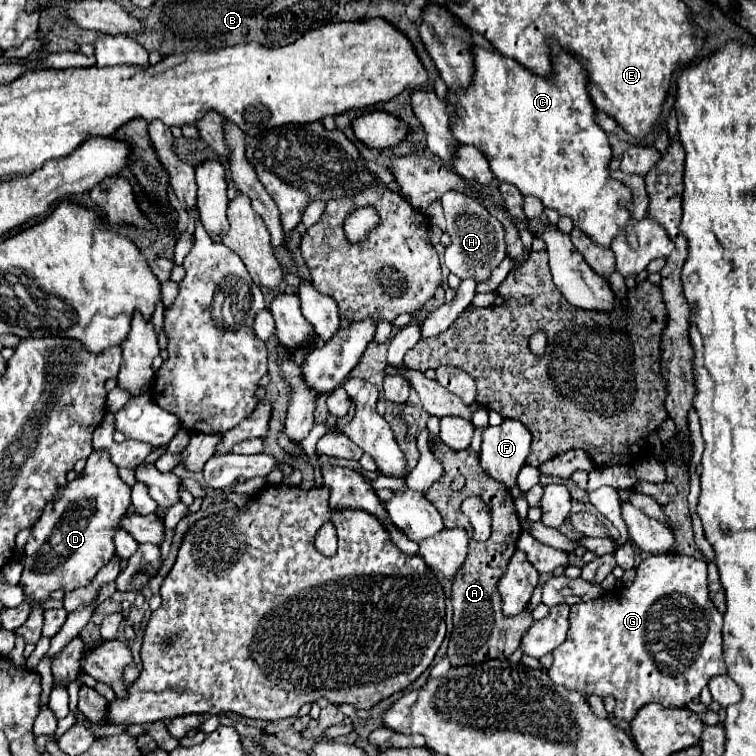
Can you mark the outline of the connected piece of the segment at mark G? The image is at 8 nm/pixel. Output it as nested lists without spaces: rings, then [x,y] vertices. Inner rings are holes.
[[[653,554],[649,558],[645,558],[639,566],[637,566],[637,576],[633,580],[631,586],[621,586],[619,590],[611,590],[605,592],[603,596],[589,600],[589,602],[579,602],[571,606],[571,614],[569,614],[569,632],[567,632],[567,640],[553,650],[555,662],[553,666],[547,670],[549,678],[559,684],[559,686],[569,686],[571,690],[581,690],[581,694],[591,696],[597,694],[601,698],[605,696],[613,696],[615,698],[615,718],[617,720],[627,720],[631,722],[637,714],[637,710],[649,702],[659,702],[667,708],[683,708],[689,700],[695,700],[699,696],[699,692],[707,686],[707,682],[713,676],[719,674],[727,674],[727,666],[725,666],[725,658],[723,658],[723,636],[721,636],[721,626],[723,626],[723,616],[719,614],[719,610],[715,608],[715,604],[709,600],[709,588],[707,588],[707,562],[693,558],[693,556],[685,556],[685,554]]]

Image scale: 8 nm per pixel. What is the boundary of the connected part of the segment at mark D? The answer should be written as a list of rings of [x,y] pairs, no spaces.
[[[93,450],[85,470],[67,486],[61,486],[57,498],[45,506],[43,516],[31,528],[25,544],[25,568],[21,586],[25,598],[39,602],[49,600],[53,590],[71,592],[89,586],[95,574],[109,562],[115,552],[113,536],[117,522],[131,504],[131,488],[119,478],[107,450]]]

